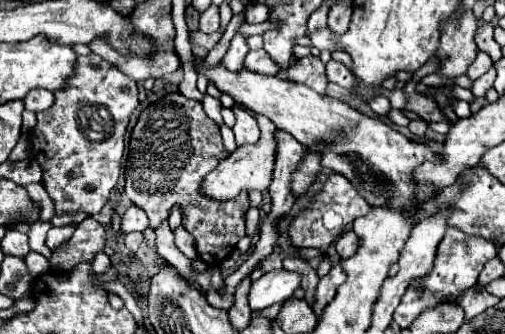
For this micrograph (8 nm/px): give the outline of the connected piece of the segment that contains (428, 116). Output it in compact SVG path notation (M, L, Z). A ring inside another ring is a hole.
M409 81L404 88L404 94L406 94L406 110L418 114L422 120L426 122L442 122L444 116L442 112L438 110L436 102L426 98L424 94L418 94L416 92L416 85L420 81Z

